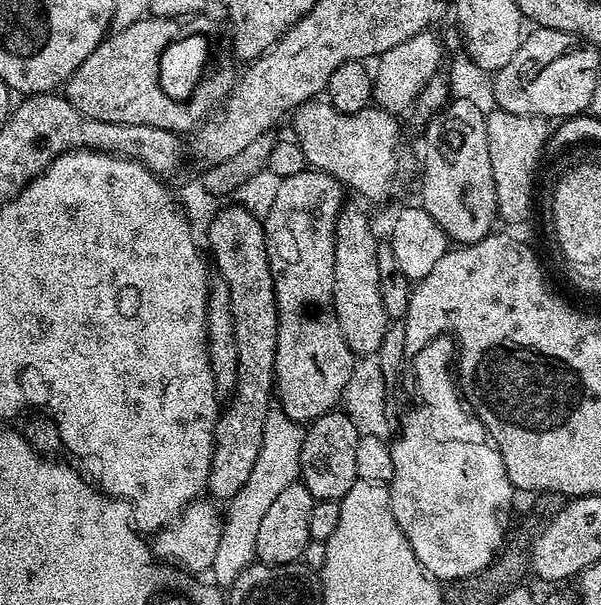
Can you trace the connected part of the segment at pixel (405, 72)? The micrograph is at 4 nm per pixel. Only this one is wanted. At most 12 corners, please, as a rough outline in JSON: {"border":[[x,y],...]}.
{"border":[[427,29],[377,56],[373,102],[395,117],[439,74]]}

